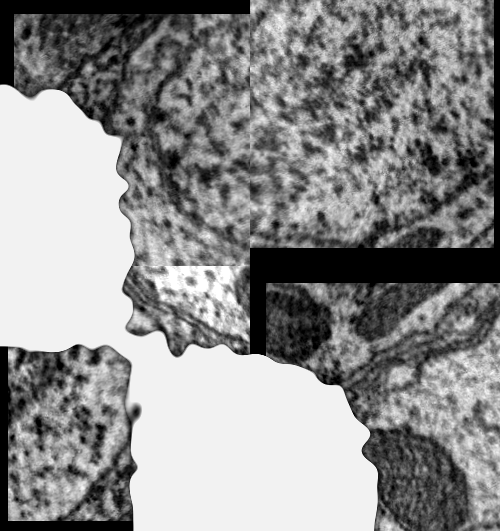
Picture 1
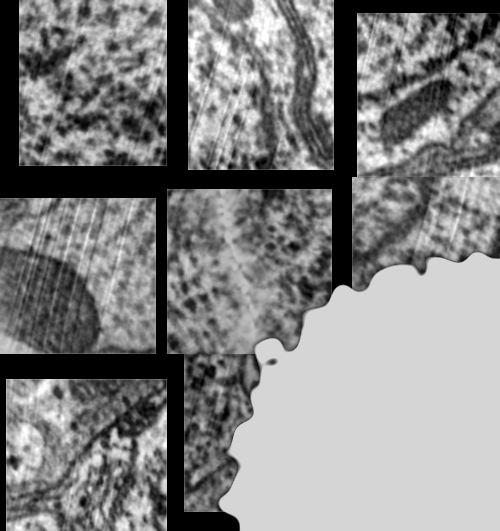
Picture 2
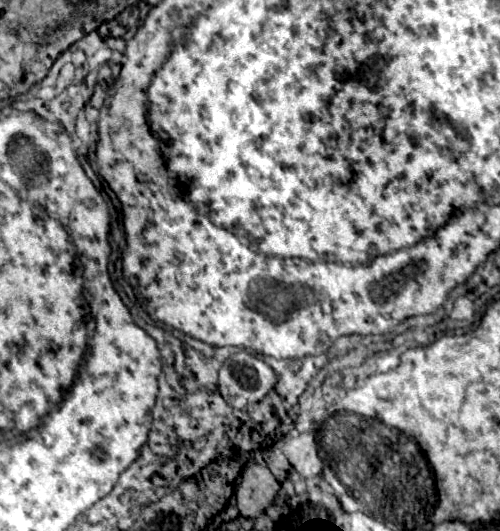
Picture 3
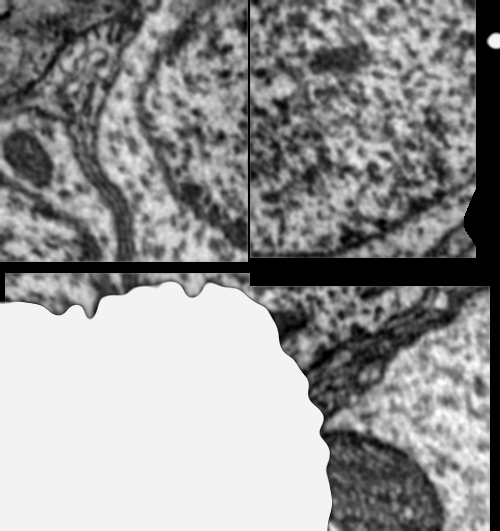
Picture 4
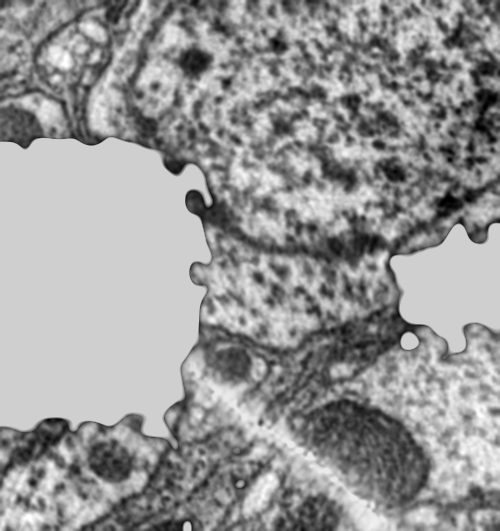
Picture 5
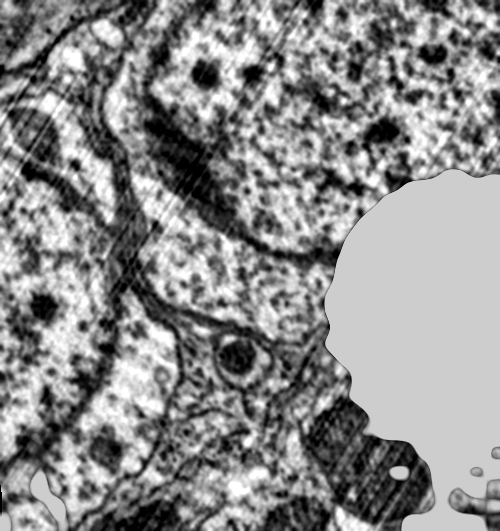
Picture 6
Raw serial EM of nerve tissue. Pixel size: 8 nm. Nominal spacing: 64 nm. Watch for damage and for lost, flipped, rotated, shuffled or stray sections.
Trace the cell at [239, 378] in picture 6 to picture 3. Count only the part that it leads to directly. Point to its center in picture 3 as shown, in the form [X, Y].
[244, 378]

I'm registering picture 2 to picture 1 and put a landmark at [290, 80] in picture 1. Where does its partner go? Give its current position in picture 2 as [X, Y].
[283, 269]

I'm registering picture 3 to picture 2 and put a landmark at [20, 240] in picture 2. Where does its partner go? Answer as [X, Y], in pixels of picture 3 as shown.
[369, 406]

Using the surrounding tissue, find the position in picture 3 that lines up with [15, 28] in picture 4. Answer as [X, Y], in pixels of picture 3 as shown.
[14, 29]

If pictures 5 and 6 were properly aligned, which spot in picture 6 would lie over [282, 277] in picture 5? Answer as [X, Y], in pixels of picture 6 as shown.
[290, 280]

